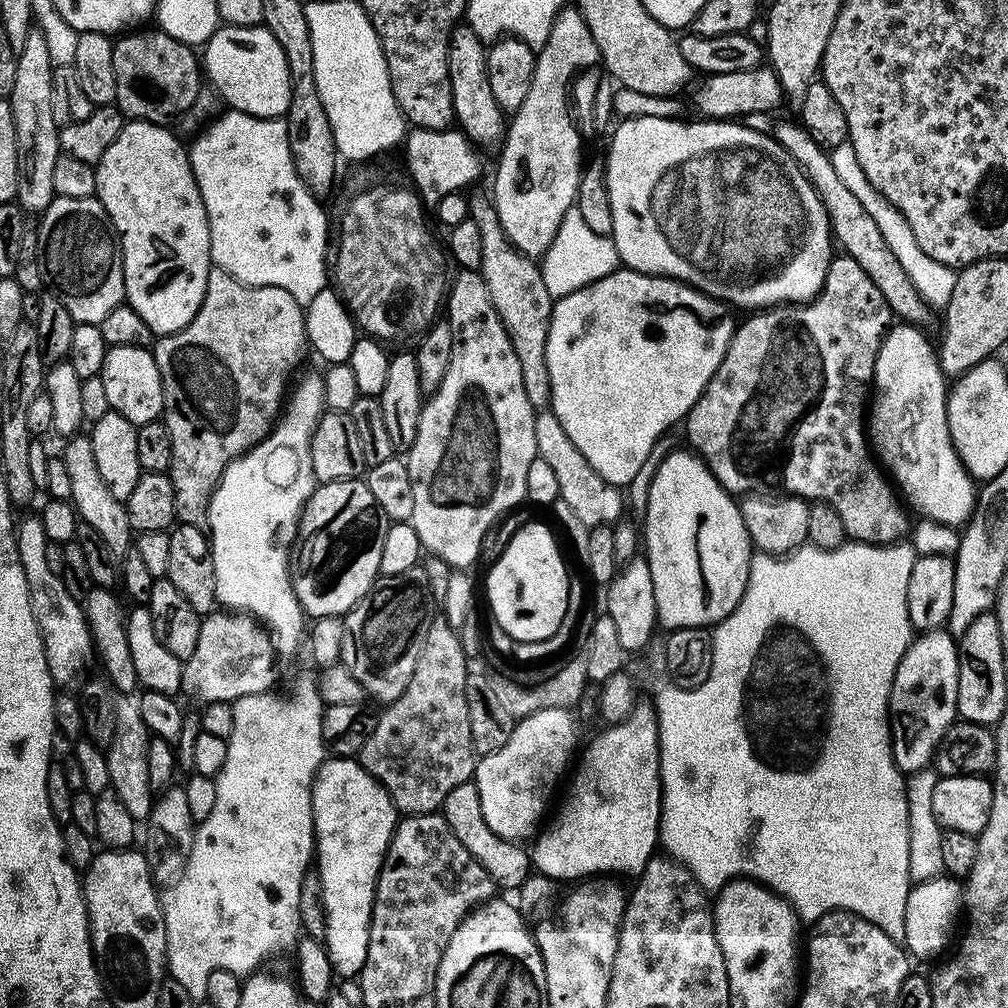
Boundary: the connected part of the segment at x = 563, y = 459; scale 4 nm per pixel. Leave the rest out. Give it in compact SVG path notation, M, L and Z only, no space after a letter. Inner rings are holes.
M550 410L537 411L534 418L534 442L538 459L546 462L554 470L554 478L558 481L560 500L572 511L572 516L585 529L612 526L625 514L624 500L620 497L621 489L615 484L607 484L601 476L582 458L582 450L566 438L566 430L562 430L562 422Z

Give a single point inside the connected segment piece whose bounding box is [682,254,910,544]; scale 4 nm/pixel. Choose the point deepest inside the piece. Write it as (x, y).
(787, 405)

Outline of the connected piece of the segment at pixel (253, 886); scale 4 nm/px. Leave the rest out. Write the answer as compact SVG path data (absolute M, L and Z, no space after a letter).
M304 672L296 682L296 693L289 700L283 700L272 692L240 696L231 701L234 710L234 734L228 739L226 750L226 766L215 776L218 794L214 798L214 810L210 810L210 818L199 821L196 825L194 846L190 850L190 858L186 870L174 883L167 885L162 892L162 907L164 910L164 925L168 939L167 971L171 979L182 982L186 994L190 994L193 1002L204 1000L206 994L206 978L214 974L214 970L230 970L244 978L255 973L261 967L263 960L271 958L275 952L284 952L293 947L301 931L300 915L298 914L298 894L302 894L302 878L310 871L314 860L314 845L316 842L316 827L312 821L312 784L316 781L316 772L326 759L326 749L322 738L322 714L326 707L320 696L320 685L315 675Z

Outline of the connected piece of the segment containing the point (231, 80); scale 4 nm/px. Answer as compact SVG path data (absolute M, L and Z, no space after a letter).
M233 24L217 27L202 48L202 72L207 83L209 80L217 94L228 103L229 109L262 118L280 118L288 111L292 83L286 54L282 54L278 38L266 27L247 28Z

